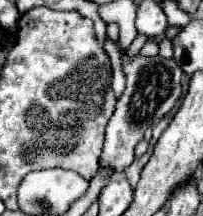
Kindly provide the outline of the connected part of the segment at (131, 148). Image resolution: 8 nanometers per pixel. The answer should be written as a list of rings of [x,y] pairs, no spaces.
[[[123,51],[123,65],[127,75],[127,87],[117,101],[117,109],[111,115],[105,131],[105,145],[99,157],[99,167],[111,169],[113,173],[123,171],[135,161],[135,145],[143,139],[143,133],[153,121],[165,117],[181,97],[181,75],[183,71],[173,59],[163,57],[141,57],[129,59]]]

